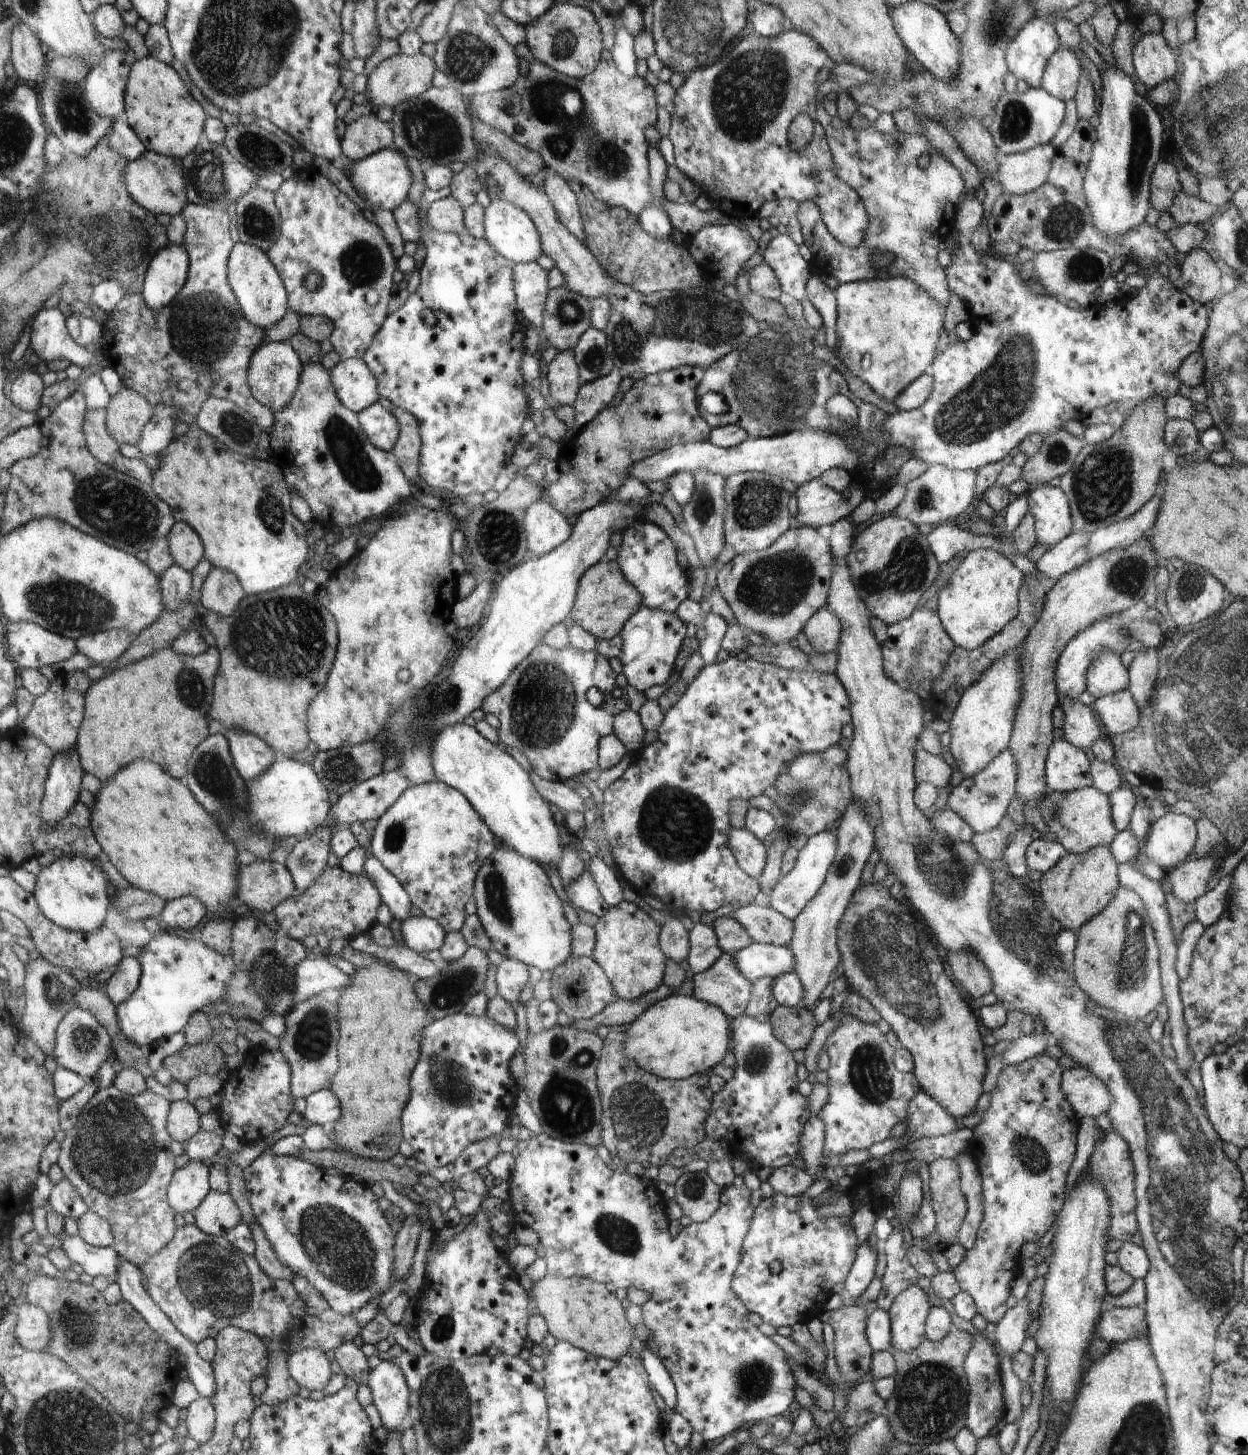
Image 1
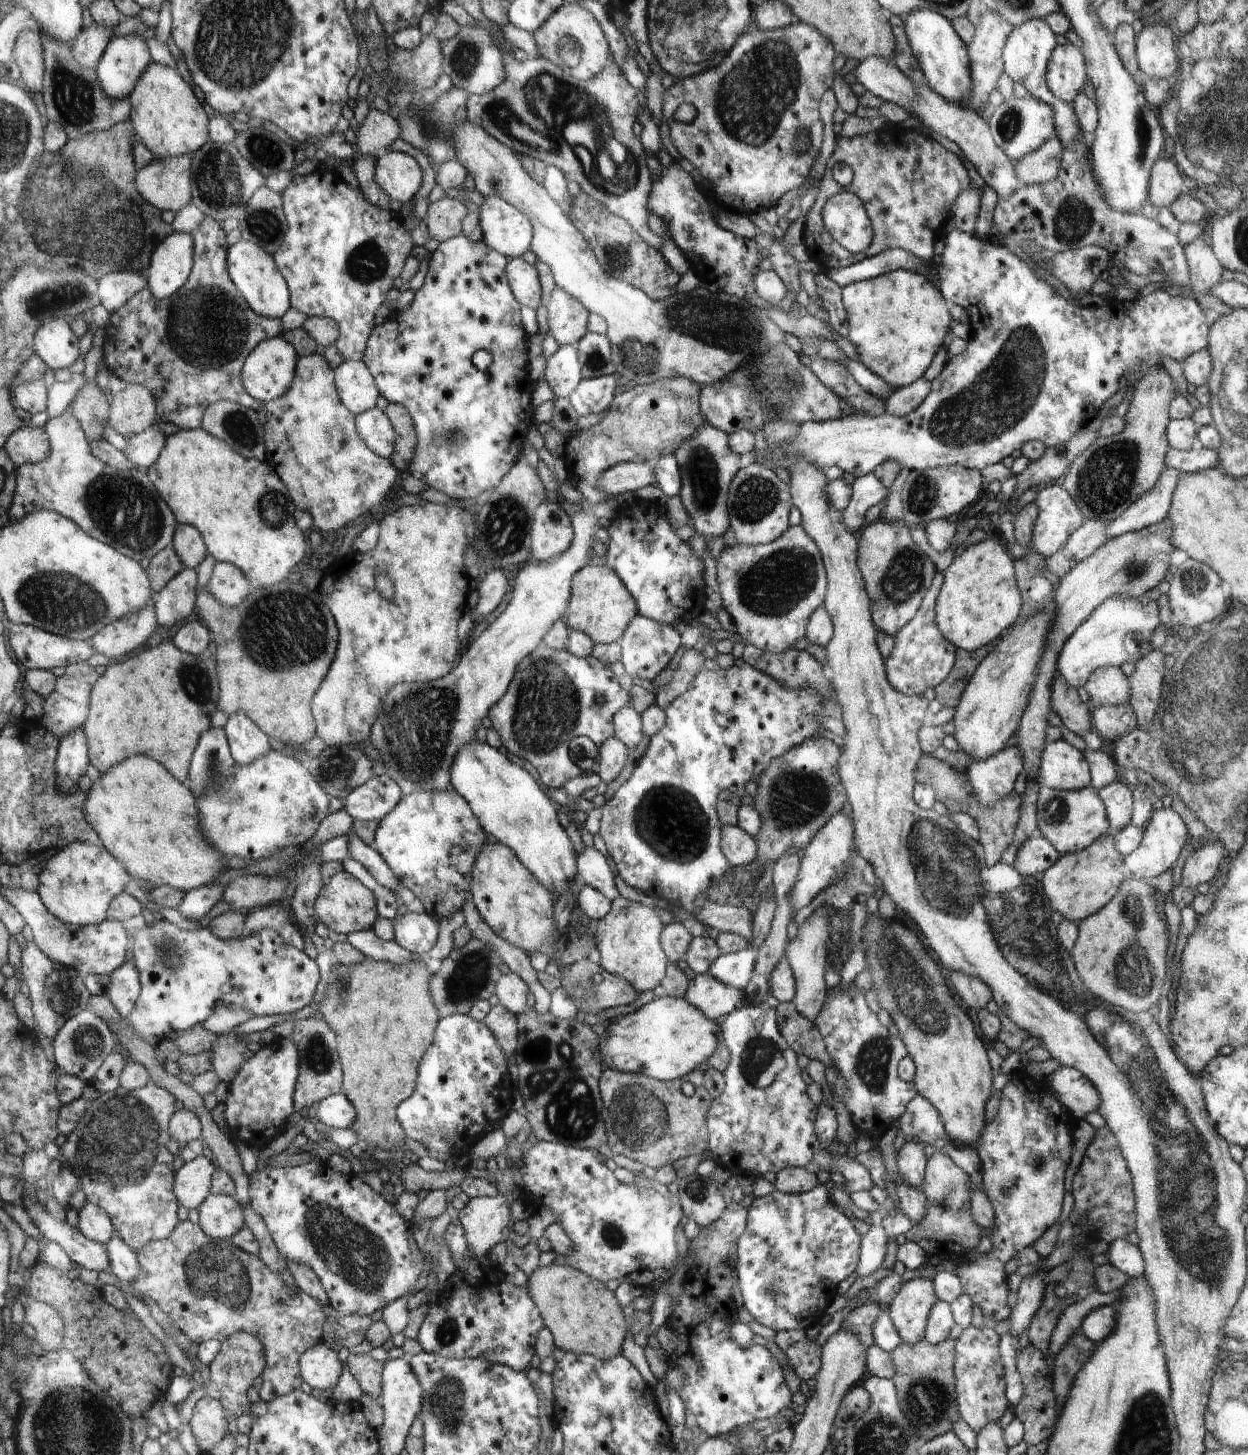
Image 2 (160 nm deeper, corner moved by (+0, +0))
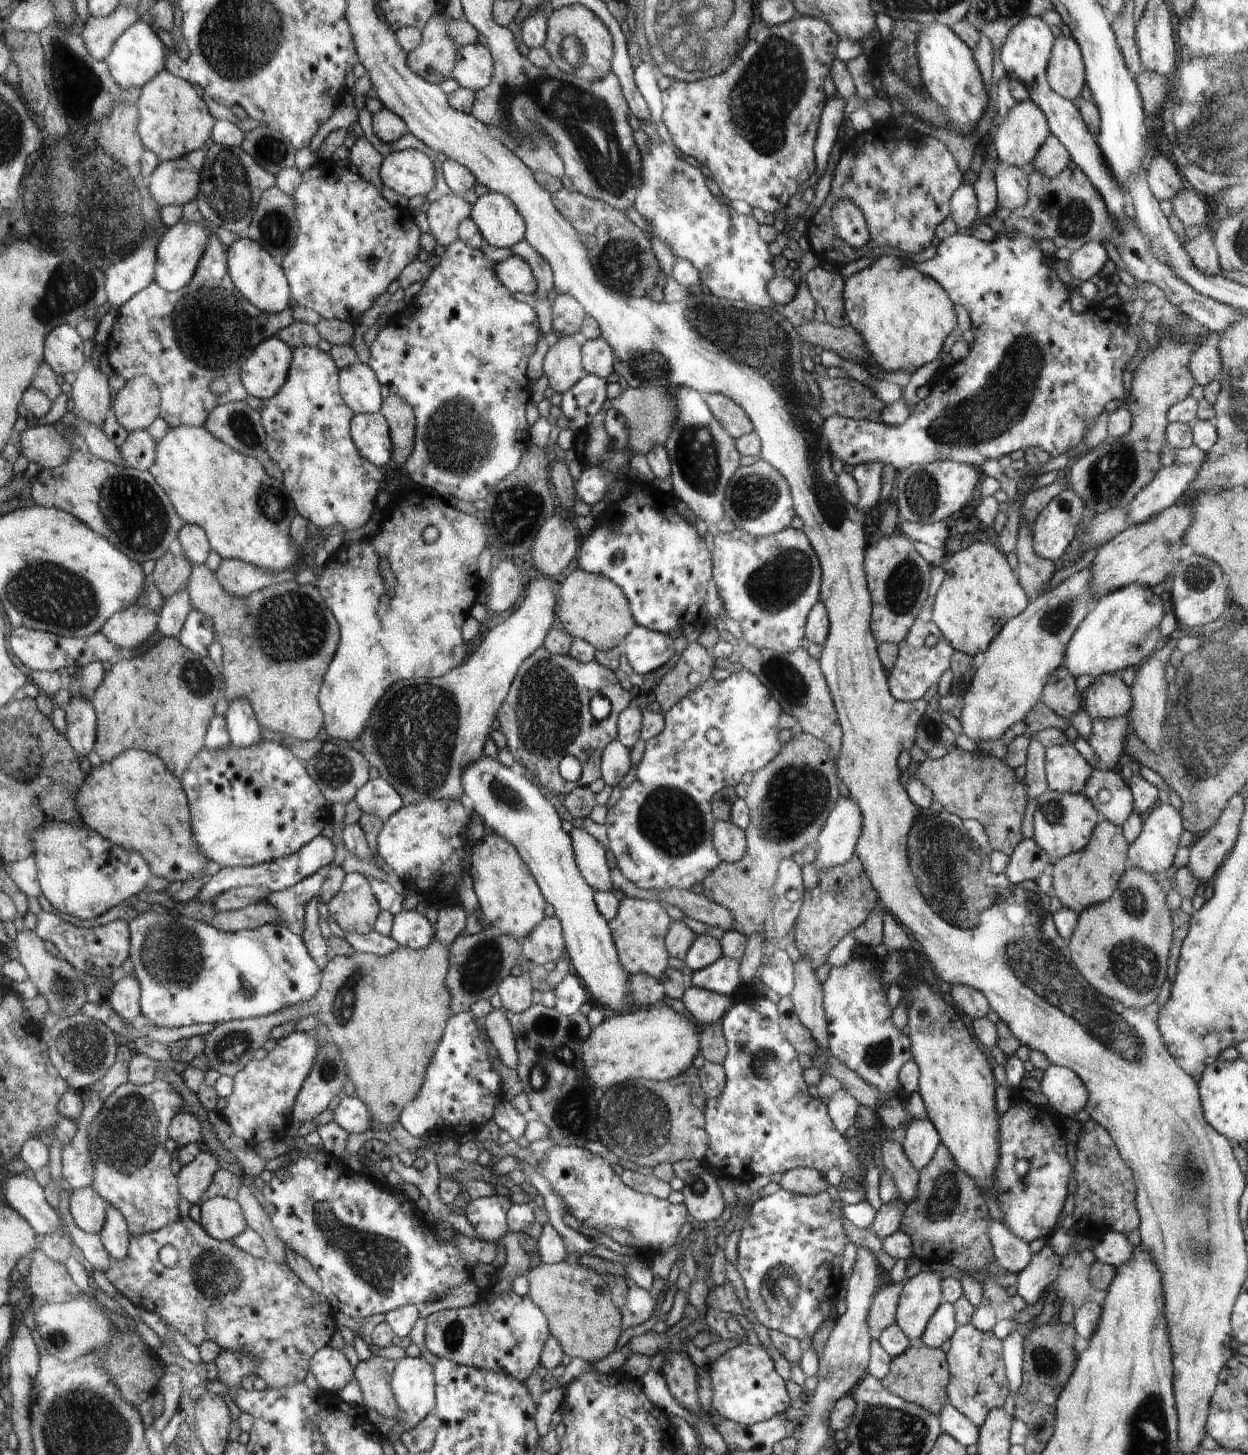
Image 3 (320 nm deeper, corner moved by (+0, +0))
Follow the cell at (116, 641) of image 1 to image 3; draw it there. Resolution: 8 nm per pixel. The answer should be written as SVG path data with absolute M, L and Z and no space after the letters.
M149 578L144 592L121 613L114 615L102 633L120 648L134 648L160 633L161 614L167 598Z

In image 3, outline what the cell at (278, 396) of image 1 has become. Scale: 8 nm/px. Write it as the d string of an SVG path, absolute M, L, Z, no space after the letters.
M277 335L266 339L258 352L250 355L250 364L242 368L242 384L250 388L250 394L263 400L270 399L281 390L288 378L293 359L292 349Z

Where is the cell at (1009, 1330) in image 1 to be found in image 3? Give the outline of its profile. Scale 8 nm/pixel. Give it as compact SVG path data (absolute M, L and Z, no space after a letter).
M1048 1244L1031 1256L1028 1266L1017 1274L1016 1290L1027 1304L1044 1298L1045 1290L1059 1275L1061 1256Z

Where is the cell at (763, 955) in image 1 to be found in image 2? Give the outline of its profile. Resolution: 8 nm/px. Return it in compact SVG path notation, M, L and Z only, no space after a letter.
M746 948L737 953L721 954L707 973L728 986L744 990L749 984L754 963L756 963L756 953Z

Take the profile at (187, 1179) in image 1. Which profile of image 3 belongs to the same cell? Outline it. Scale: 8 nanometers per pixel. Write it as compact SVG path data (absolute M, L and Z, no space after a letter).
M201 1152L192 1164L182 1168L179 1176L181 1192L188 1196L193 1204L202 1204L203 1196L222 1167L221 1160L213 1152Z

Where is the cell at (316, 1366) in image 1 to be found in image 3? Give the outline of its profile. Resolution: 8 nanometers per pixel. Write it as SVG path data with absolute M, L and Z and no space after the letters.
M332 1347L321 1348L310 1360L311 1372L318 1384L326 1391L338 1393L352 1379L356 1378L354 1368L341 1350Z

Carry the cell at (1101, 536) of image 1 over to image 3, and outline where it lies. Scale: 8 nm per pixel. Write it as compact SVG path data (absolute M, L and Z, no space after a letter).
M1189 464L1160 467L1154 478L1129 502L1131 524L1138 524L1172 506L1196 478L1197 469Z

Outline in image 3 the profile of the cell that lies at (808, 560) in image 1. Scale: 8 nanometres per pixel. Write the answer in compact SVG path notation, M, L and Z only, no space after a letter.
M734 528L728 534L716 536L714 549L714 576L718 576L718 588L722 588L726 616L738 621L743 637L758 650L770 649L779 653L794 652L804 638L804 624L813 606L817 603L820 586L820 560L803 529L785 528L776 534L755 537Z

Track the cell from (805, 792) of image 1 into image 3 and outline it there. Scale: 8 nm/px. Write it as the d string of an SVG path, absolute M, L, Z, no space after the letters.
M797 732L782 744L776 759L753 774L752 782L747 786L745 801L749 808L750 822L745 835L748 837L748 852L744 859L735 863L726 863L722 860L720 866L714 868L703 880L702 886L704 896L720 903L733 913L732 930L746 935L748 940L754 938L757 932L766 932L766 920L774 916L779 864L791 856L798 856L798 852L806 852L806 848L816 844L830 811L840 797L835 765L836 759L825 742L810 733Z

